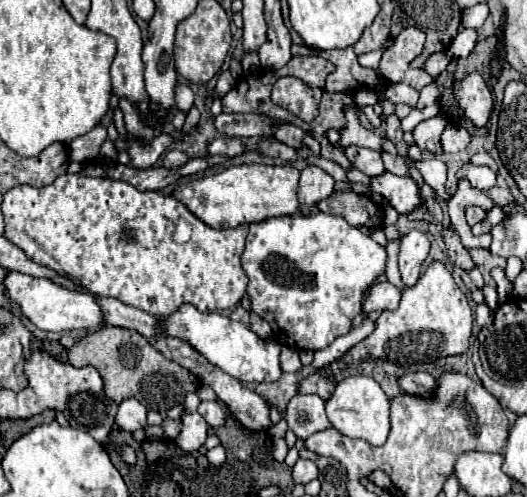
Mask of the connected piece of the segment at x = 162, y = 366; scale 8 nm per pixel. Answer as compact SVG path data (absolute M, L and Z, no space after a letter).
M106 326L76 342L68 352L68 362L76 368L94 366L104 378L106 396L110 396L114 402L134 396L148 410L158 410L160 414L166 414L170 408L182 404L188 390L196 392L200 388L200 380L192 372L164 358L142 334L116 326Z

